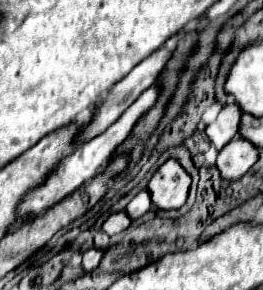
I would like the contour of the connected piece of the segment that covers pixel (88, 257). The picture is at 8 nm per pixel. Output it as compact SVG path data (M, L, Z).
M90 248L90 250L86 250L84 252L84 260L82 260L82 268L84 268L84 272L92 272L98 264L100 264L100 260L102 260L102 250L98 250L98 248Z

